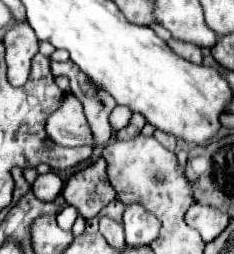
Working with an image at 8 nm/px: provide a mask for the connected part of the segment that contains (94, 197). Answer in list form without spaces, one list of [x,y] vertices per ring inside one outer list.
[[[104,158],[96,160],[94,164],[74,172],[64,186],[64,200],[66,204],[74,206],[82,218],[94,218],[104,208],[104,204],[116,198],[112,184],[108,182]]]

